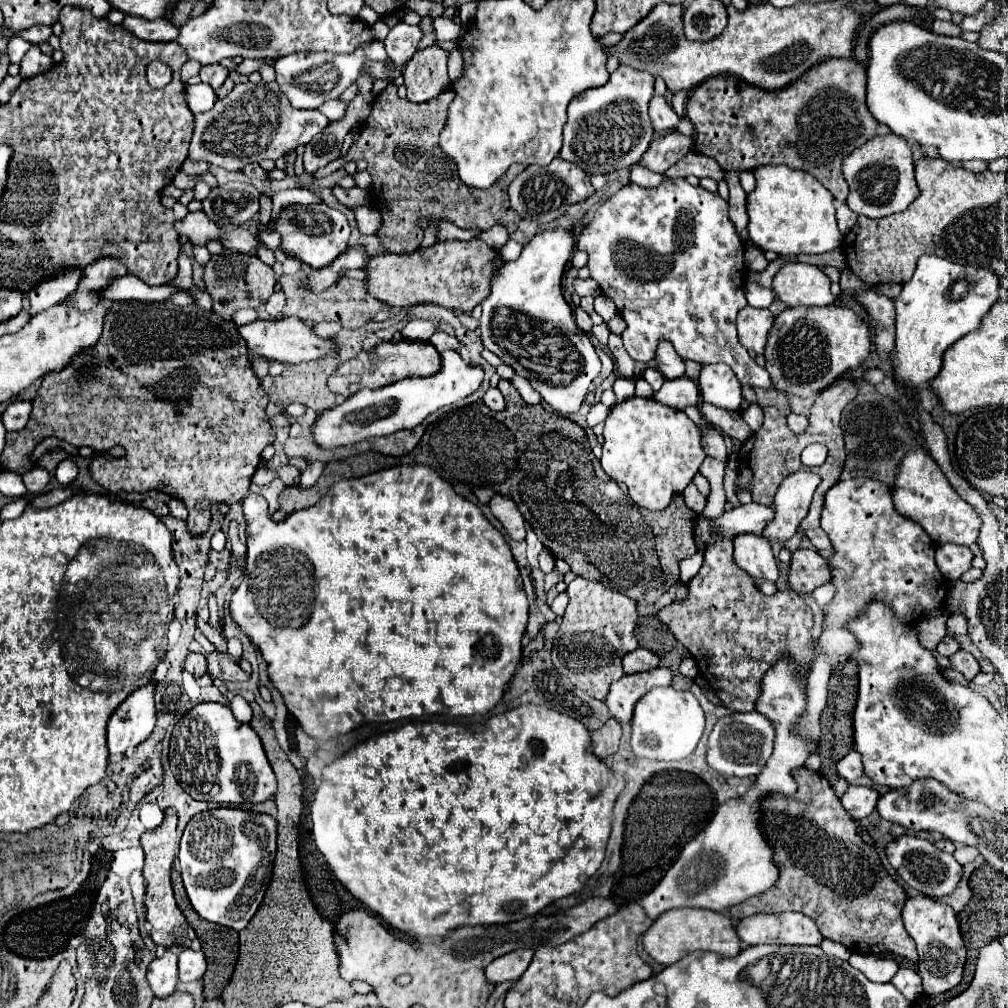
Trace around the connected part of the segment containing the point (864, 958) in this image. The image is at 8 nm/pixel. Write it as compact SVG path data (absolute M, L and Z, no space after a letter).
M853 953L849 963L853 967L861 969L875 983L887 983L887 981L891 981L891 977L895 975L895 969L899 969L899 965L893 959L881 959L877 955L859 955L859 953Z

